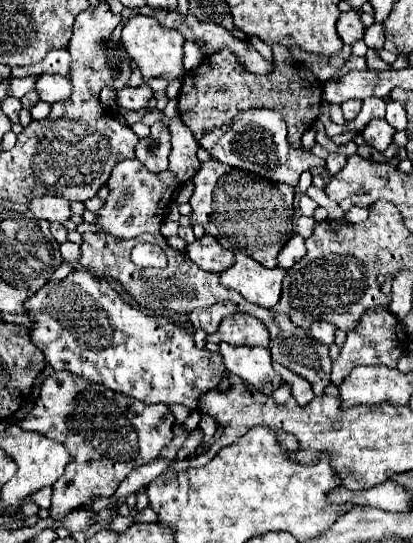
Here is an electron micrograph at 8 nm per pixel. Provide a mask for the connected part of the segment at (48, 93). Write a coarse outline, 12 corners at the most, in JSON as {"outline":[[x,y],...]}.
{"outline":[[39,75],[35,91],[41,101],[69,97],[71,83],[63,75]]}

